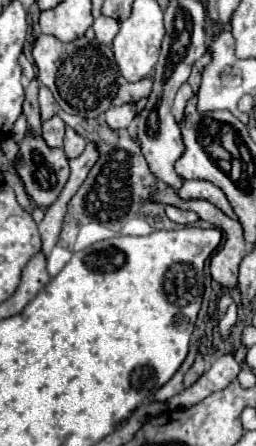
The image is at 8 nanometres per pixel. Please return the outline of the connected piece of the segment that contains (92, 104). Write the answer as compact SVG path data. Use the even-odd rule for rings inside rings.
M38 36L32 56L38 68L38 80L50 88L64 112L78 114L82 118L96 118L112 106L120 72L110 46L100 44L98 40L88 40L86 36L68 44L54 36Z

